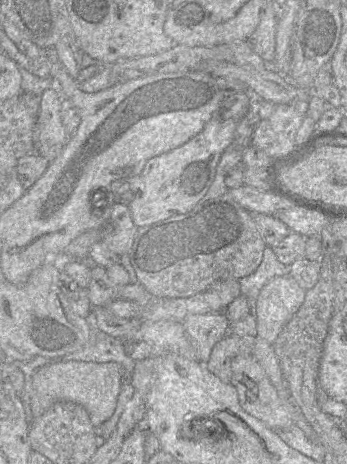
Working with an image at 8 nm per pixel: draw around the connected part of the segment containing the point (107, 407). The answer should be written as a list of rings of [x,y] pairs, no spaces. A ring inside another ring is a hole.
[[[53,361],[33,375],[31,414],[37,418],[57,401],[72,401],[87,410],[97,435],[99,426],[114,413],[123,374],[122,367],[116,362]]]

